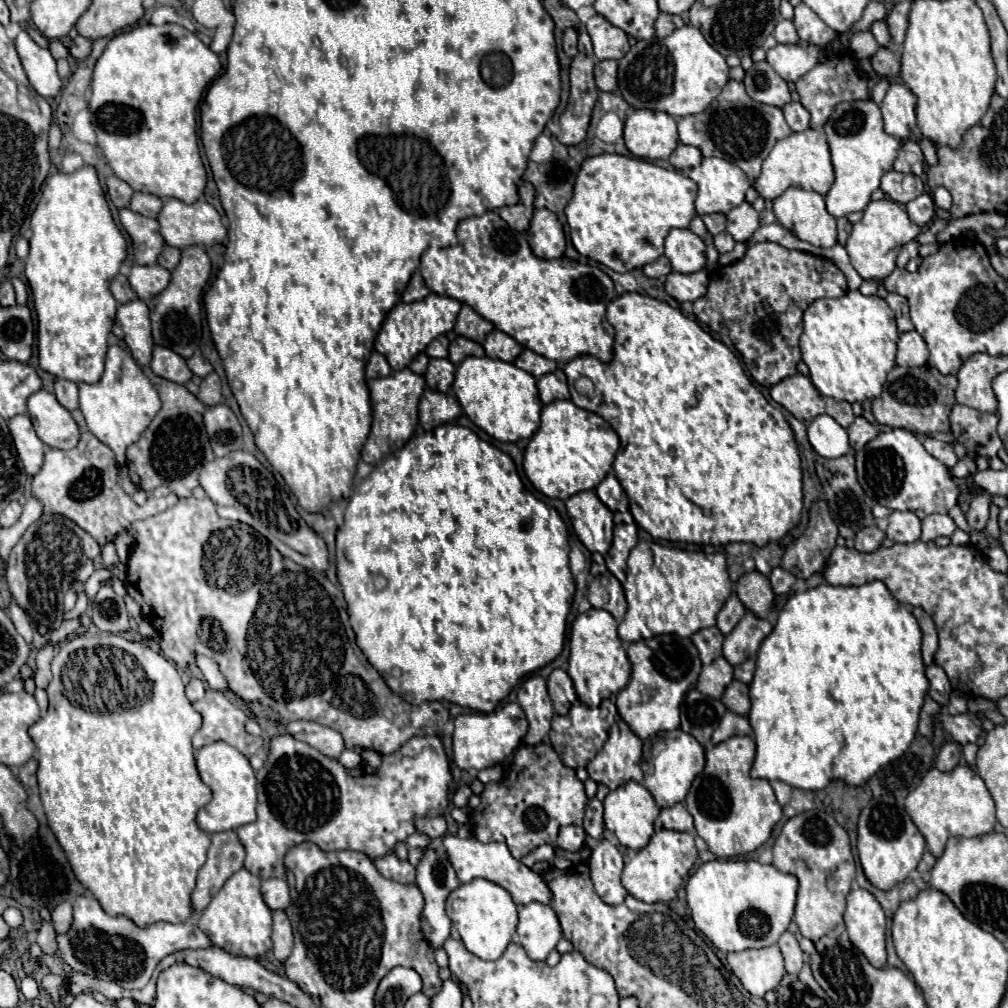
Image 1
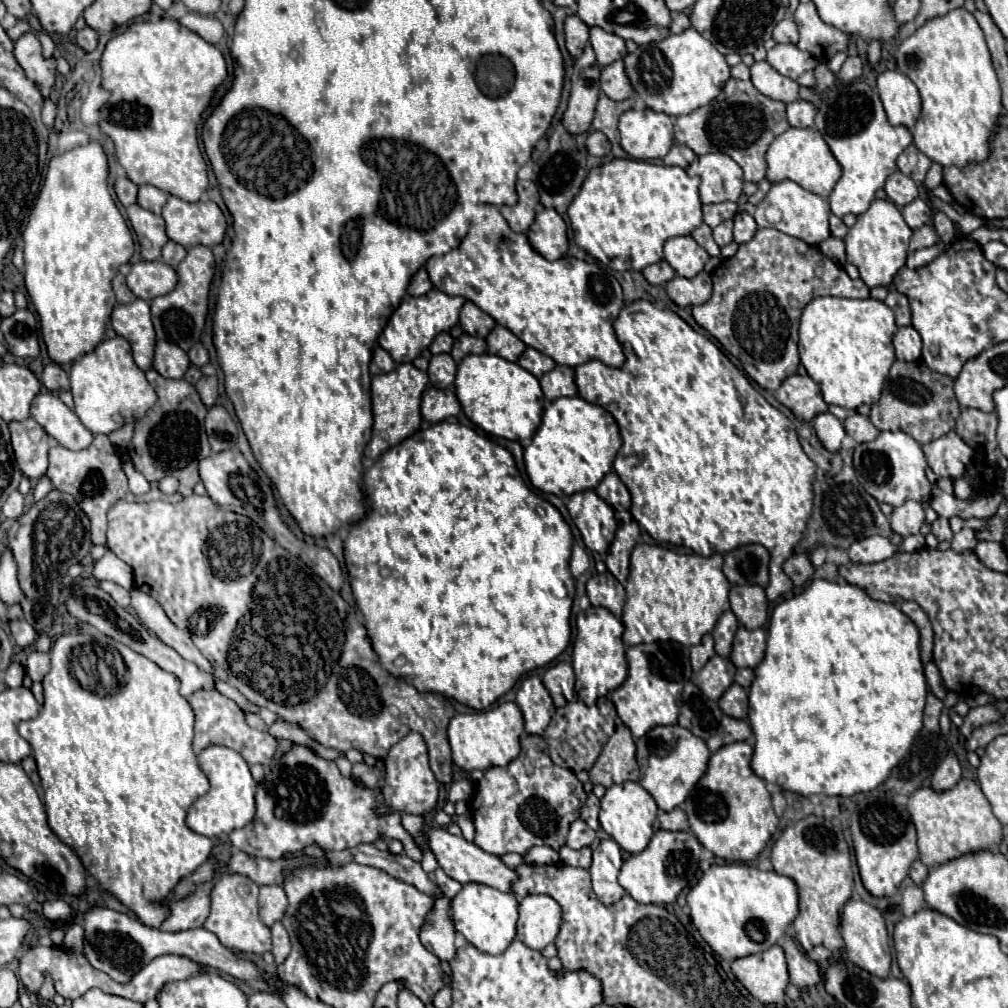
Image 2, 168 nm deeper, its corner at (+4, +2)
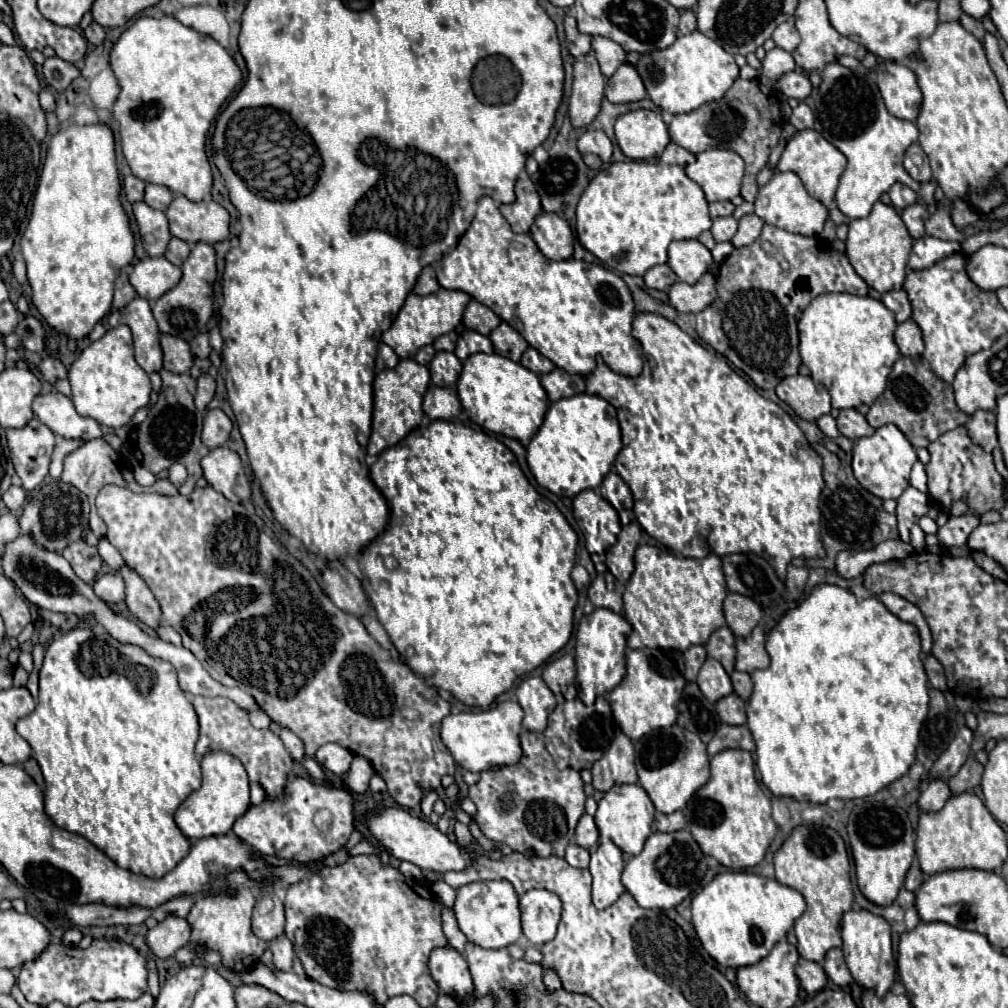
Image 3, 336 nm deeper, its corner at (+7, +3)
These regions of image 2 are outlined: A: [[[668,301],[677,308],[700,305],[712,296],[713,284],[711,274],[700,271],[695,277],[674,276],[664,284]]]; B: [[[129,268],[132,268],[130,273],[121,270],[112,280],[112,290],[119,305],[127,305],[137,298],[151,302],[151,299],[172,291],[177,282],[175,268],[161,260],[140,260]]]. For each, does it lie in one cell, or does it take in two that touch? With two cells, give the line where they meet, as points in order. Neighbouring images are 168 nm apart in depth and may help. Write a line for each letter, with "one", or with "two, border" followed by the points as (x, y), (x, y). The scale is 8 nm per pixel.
A: one
B: two, border (126, 273), (124, 277), (127, 287), (137, 297)

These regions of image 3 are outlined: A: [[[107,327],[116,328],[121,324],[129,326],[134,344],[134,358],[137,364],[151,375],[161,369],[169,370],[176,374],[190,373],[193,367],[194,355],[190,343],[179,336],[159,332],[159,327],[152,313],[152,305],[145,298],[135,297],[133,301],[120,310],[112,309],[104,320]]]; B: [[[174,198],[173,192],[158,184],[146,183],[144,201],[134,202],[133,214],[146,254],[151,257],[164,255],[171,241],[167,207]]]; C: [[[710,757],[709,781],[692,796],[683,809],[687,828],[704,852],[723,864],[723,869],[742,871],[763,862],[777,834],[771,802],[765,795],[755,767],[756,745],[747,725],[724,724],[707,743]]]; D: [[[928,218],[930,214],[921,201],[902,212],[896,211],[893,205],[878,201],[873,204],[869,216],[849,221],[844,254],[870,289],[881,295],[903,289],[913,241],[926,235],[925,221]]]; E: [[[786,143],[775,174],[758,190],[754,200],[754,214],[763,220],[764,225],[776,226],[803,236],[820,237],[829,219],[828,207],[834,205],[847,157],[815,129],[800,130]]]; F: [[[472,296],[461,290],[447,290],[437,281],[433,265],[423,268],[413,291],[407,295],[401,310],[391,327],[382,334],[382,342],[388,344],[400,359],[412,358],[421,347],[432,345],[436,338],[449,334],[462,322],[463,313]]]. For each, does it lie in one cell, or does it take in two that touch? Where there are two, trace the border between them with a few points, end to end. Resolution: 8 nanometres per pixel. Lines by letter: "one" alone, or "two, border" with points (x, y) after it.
A: two, border (160, 333), (159, 344), (162, 351), (163, 368)
B: two, border (143, 201), (154, 207), (165, 212)
C: two, border (753, 754), (745, 749), (727, 748), (710, 757)
D: two, border (900, 212), (899, 215), (906, 230), (914, 238)
E: two, border (777, 170), (792, 170), (801, 180), (806, 191), (827, 207)
F: two, border (441, 287), (432, 293), (424, 295), (412, 292)

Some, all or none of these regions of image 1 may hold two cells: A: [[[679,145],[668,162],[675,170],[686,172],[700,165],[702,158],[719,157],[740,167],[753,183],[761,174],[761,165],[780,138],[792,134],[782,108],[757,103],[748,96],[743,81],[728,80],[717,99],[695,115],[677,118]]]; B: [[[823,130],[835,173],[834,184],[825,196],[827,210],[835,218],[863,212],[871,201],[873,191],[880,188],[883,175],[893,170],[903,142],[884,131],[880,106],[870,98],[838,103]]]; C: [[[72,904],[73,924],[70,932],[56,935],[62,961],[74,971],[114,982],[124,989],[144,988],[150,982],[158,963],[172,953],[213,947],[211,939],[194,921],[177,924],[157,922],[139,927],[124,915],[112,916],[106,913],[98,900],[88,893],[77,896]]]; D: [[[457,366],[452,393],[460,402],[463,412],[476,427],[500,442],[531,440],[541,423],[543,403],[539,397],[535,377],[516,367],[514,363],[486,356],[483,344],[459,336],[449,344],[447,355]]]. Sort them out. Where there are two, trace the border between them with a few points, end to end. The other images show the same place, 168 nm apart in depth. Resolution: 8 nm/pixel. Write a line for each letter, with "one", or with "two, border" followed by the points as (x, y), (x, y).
A: two, border (679, 142), (695, 146), (703, 157)
B: one
C: one
D: two, border (485, 356), (467, 356), (457, 366)

